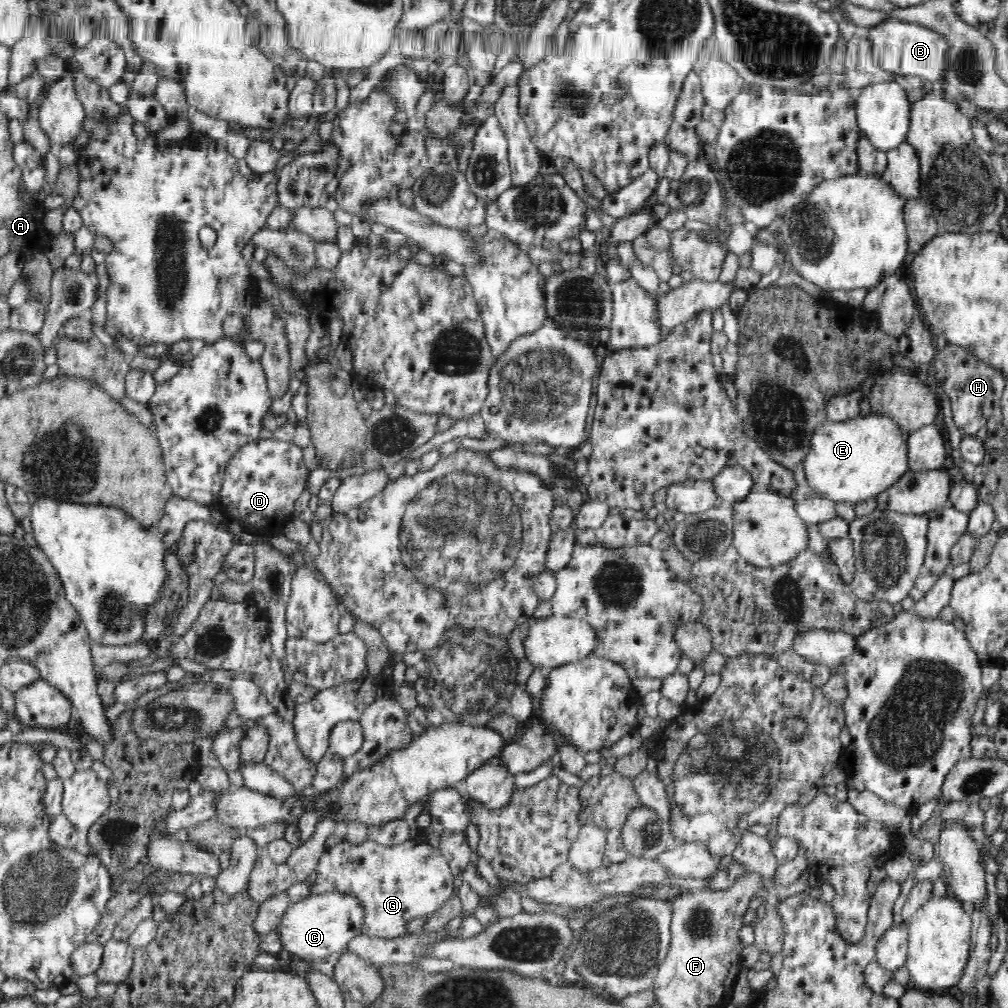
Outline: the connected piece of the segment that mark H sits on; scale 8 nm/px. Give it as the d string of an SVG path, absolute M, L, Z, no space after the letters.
M947 343L943 350L937 351L934 374L942 382L941 386L950 398L953 420L962 436L976 436L980 428L987 425L990 416L999 412L1005 375L998 367L976 356L972 349Z

